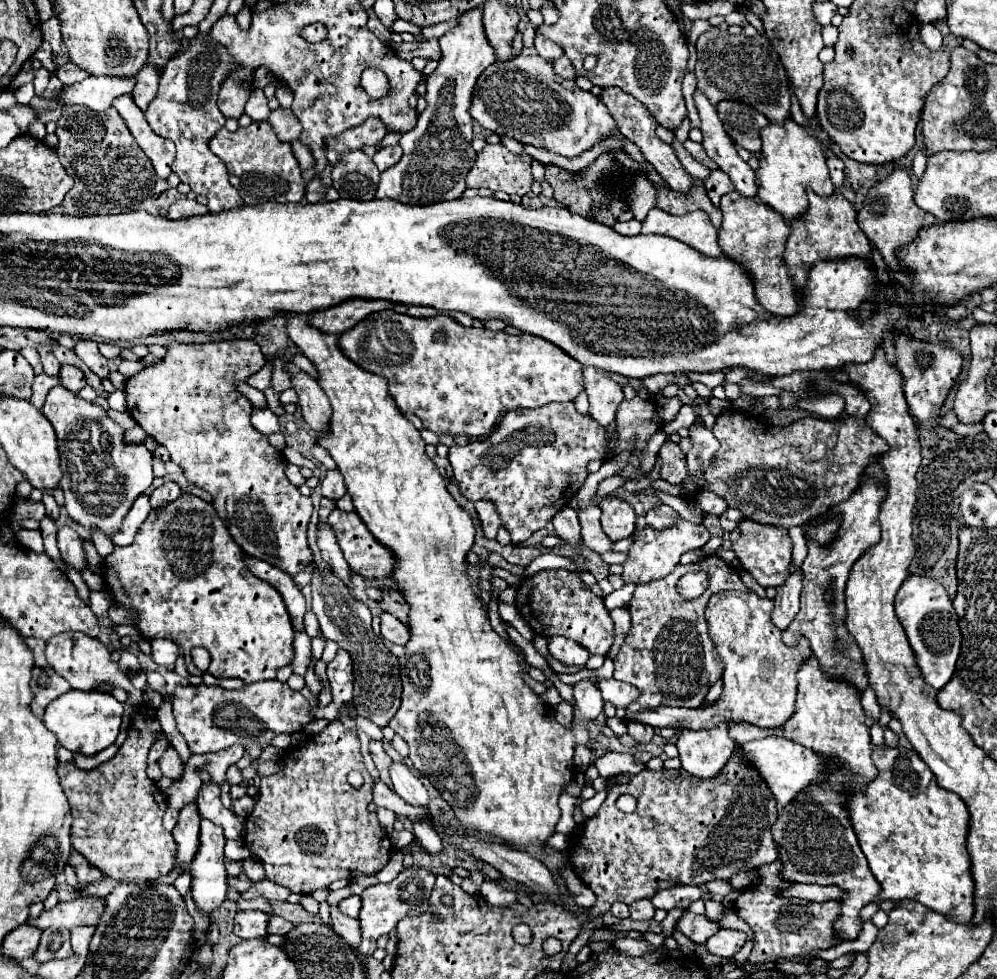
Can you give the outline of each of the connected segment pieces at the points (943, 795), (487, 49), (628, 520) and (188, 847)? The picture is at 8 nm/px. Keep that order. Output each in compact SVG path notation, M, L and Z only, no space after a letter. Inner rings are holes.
M903 747L891 749L873 749L873 763L879 775L869 783L867 793L857 793L849 799L849 813L853 821L853 829L859 837L859 845L869 861L873 877L881 885L881 893L860 911L862 923L871 920L880 909L881 901L903 901L913 899L923 903L925 907L945 915L947 919L957 923L969 923L975 905L973 905L973 891L975 883L971 877L971 859L965 847L967 831L969 831L969 811L963 805L961 797L955 793L947 793L937 785L933 779L931 769L915 751L907 751Z
M469 9L457 19L457 27L447 31L439 39L443 57L433 75L427 77L425 101L429 107L421 113L415 129L401 137L403 157L397 165L381 173L377 197L391 197L403 203L435 203L459 199L467 189L465 177L475 163L473 141L473 119L469 115L471 93L477 77L497 59L495 49L487 41L483 29L483 9Z
M605 499L601 501L601 527L611 541L621 541L631 537L635 531L635 511L623 499Z
M195 803L185 805L179 811L179 819L173 833L173 839L177 843L177 865L189 865L199 849L199 821L201 815L197 811Z

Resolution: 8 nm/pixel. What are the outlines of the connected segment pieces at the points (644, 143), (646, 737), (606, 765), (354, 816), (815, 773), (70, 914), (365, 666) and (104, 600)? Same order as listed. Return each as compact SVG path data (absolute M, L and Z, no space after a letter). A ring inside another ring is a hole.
M615 87L603 89L601 95L599 95L599 99L607 105L609 115L615 119L619 131L621 131L631 143L635 143L635 145L639 147L639 151L643 153L643 157L655 167L655 171L663 177L663 181L665 181L671 189L679 189L679 191L687 193L687 191L691 189L691 185L693 185L693 177L683 169L683 165L679 163L679 159L677 159L675 153L673 153L673 147L667 145L667 143L663 143L663 141L655 135L657 125L655 125L655 119L647 113L647 109L643 109L643 105L639 105L639 101L635 101L635 97L623 93L623 91L615 89Z
M629 721L629 735L631 735L637 743L645 745L645 743L651 741L651 737L655 735L655 731L653 731L651 725L643 725L643 723L633 723L633 721Z
M607 753L605 757L597 759L597 769L603 779L609 779L617 773L641 773L645 763L637 761L631 753Z
M335 719L321 733L311 735L303 745L287 749L281 763L283 765L275 775L261 779L259 801L245 823L245 847L251 855L259 855L265 867L265 877L287 887L291 893L309 895L319 887L329 887L335 879L353 879L357 873L379 873L391 859L391 841L381 829L377 815L367 809L373 801L373 781L369 785L369 773L363 765L359 737ZM351 769L363 773L365 785L361 789L353 789L347 783L347 773Z
M765 737L759 741L749 741L741 749L743 761L761 775L761 779L771 789L777 805L781 807L787 805L787 801L791 801L803 787L811 785L811 781L823 777L823 759L817 759L817 753L805 749L795 741L787 741L783 737Z
M81 895L75 901L57 903L53 909L43 911L39 917L29 917L29 925L39 929L73 929L79 925L97 925L103 915L105 901L101 897Z
M315 571L311 579L311 609L319 619L321 631L329 641L335 641L341 649L351 655L353 675L355 675L355 693L353 705L359 717L373 721L379 727L389 725L393 715L401 705L401 679L399 679L399 661L383 645L383 641L371 629L371 611L365 603L357 601L347 585L335 577L331 571Z
M91 591L91 611L101 617L107 613L107 609L111 607L111 599L107 597L105 591Z

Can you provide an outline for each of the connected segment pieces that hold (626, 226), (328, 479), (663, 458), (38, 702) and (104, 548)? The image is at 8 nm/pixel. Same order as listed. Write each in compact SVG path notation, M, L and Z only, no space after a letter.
M631 219L631 221L617 221L617 225L613 227L617 233L621 235L639 235L641 233L641 223L637 219Z
M333 469L333 471L327 471L323 483L321 483L321 493L323 497L331 499L331 501L339 501L343 495L345 495L345 483L343 483L343 475Z
M665 441L657 453L657 459L661 461L661 479L673 485L679 485L679 481L683 483L689 473L687 473L687 461L685 461L685 453L681 451L679 443L673 441Z
M33 667L33 679L31 679L31 689L35 693L35 699L31 703L31 711L41 719L45 707L59 695L67 693L71 685L63 681L53 669L39 669Z
M93 531L91 535L93 535L93 545L95 545L97 553L99 553L103 559L109 557L109 555L113 553L113 549L115 549L113 541L111 541L109 537L103 537L103 533L99 533L99 531Z

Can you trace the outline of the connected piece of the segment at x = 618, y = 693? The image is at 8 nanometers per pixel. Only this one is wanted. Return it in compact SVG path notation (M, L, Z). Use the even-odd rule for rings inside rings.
M601 679L599 691L601 691L601 697L607 703L613 703L615 707L625 707L633 701L633 697L639 695L637 689L631 689L631 685L617 679Z

